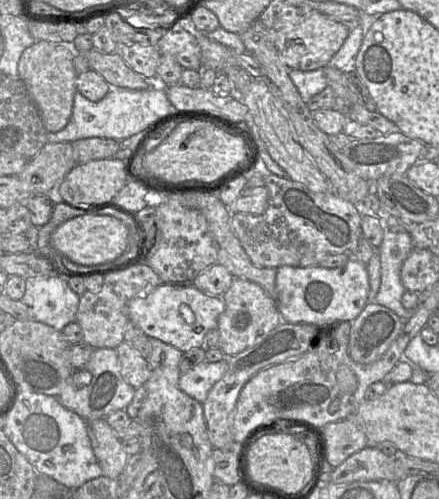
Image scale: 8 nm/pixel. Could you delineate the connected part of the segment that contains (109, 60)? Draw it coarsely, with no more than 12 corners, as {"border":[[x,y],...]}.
{"border":[[119,51],[84,55],[111,88],[142,90],[150,80]]}

